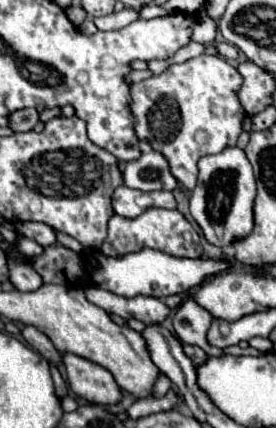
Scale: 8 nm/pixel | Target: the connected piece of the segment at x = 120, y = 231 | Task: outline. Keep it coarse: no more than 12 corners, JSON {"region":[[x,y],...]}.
{"region":[[178,209],[114,215],[100,251],[146,247],[200,257],[200,235]]}

